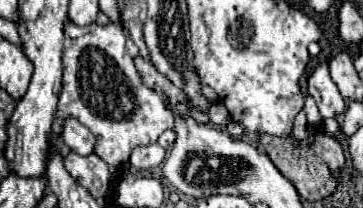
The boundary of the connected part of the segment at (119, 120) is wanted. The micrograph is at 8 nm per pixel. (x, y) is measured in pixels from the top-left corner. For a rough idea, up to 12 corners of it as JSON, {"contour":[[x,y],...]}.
{"contour":[[64,24],[54,134],[76,118],[108,166],[174,128],[116,24]]}

